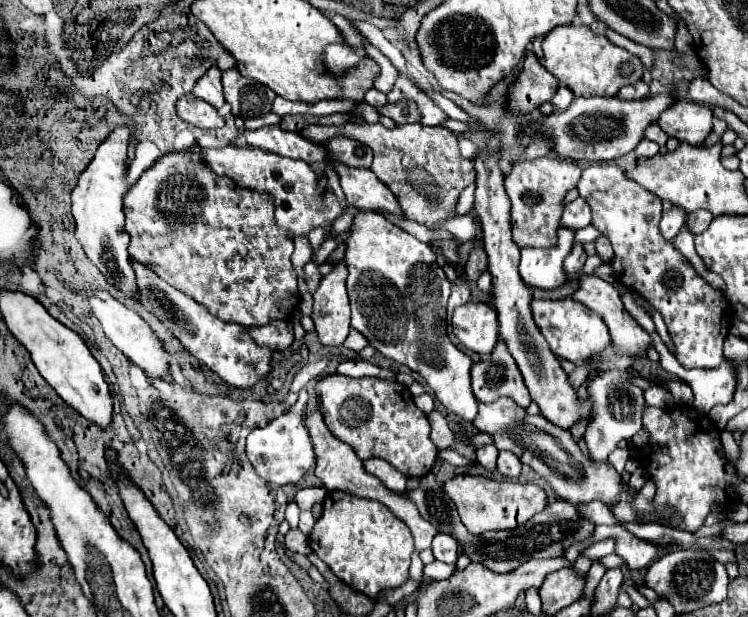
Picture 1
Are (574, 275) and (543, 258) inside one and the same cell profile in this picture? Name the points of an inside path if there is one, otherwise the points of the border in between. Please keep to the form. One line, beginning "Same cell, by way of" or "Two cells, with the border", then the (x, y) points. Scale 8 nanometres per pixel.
Two cells, with the border (566, 282), (566, 274), (563, 268), (563, 262), (566, 260), (566, 257), (572, 252), (575, 243)

